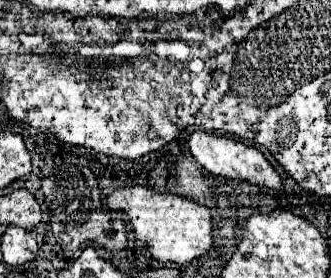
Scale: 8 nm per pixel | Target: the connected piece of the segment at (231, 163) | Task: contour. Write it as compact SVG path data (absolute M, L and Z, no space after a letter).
M193 132L189 138L189 148L193 158L211 174L215 176L227 176L227 178L237 178L237 180L247 180L251 184L259 186L269 186L273 190L281 190L281 178L275 172L275 168L267 162L267 158L253 146L233 146L231 138L225 136L213 136L207 132Z

